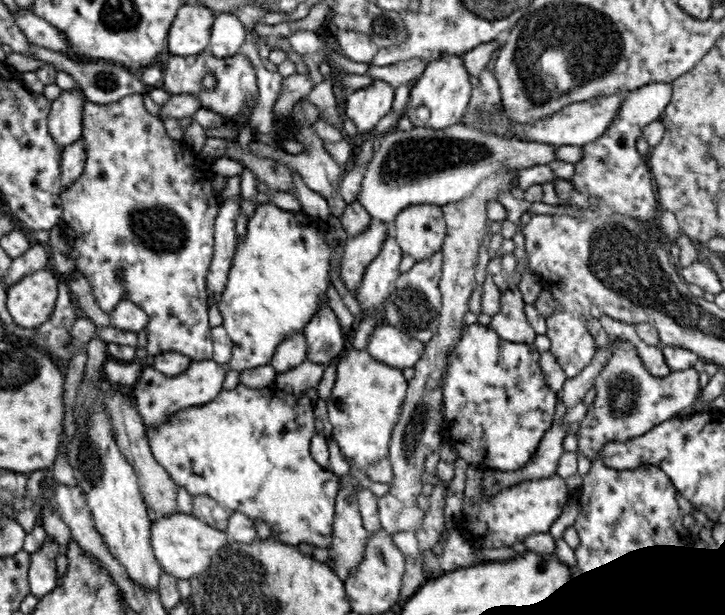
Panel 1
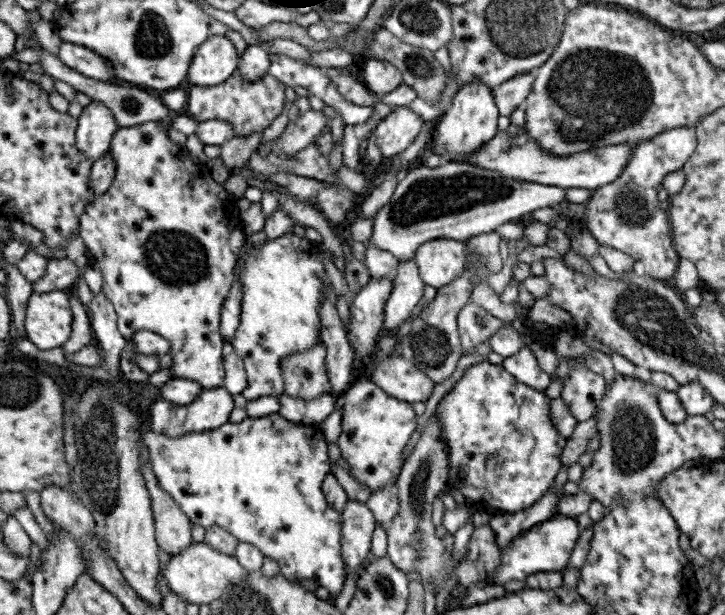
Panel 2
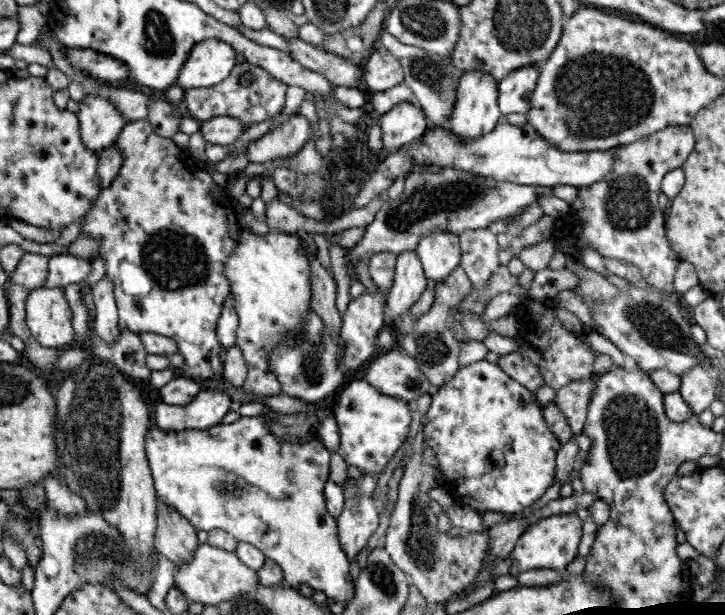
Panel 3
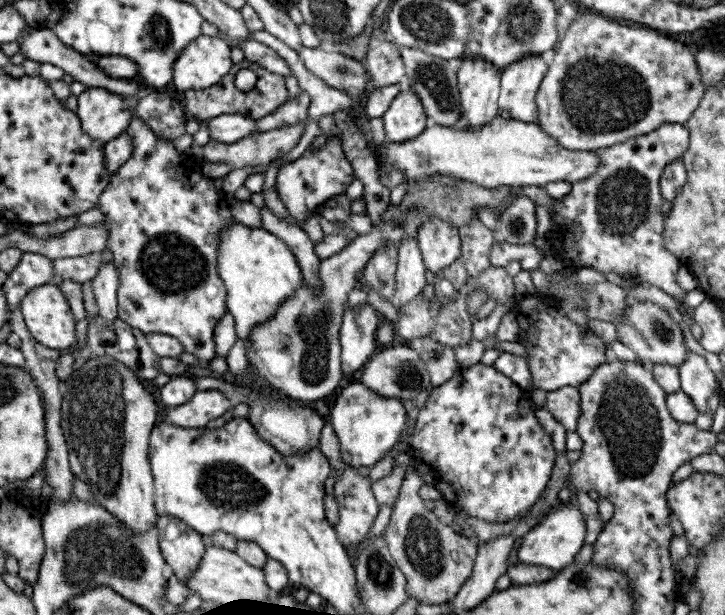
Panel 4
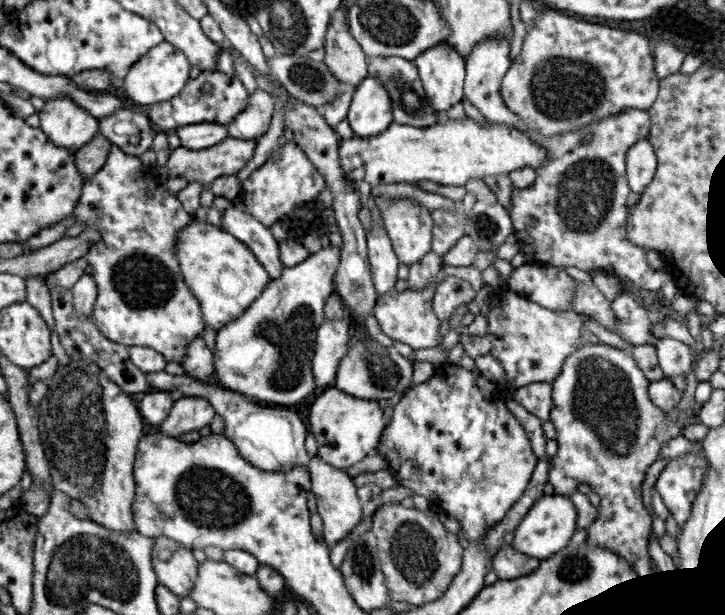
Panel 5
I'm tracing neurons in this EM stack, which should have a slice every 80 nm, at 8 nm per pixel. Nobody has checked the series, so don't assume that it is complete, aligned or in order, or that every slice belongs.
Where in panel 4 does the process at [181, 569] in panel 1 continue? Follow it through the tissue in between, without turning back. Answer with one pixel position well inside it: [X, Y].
[224, 577]

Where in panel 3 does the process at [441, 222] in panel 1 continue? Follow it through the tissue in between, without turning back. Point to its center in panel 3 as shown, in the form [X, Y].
[440, 252]

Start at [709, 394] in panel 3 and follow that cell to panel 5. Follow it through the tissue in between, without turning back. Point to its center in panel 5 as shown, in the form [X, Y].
[674, 359]

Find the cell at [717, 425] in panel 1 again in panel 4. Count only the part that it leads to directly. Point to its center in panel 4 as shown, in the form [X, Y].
[700, 502]

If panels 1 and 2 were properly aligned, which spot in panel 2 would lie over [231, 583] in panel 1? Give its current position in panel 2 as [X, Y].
[236, 612]

